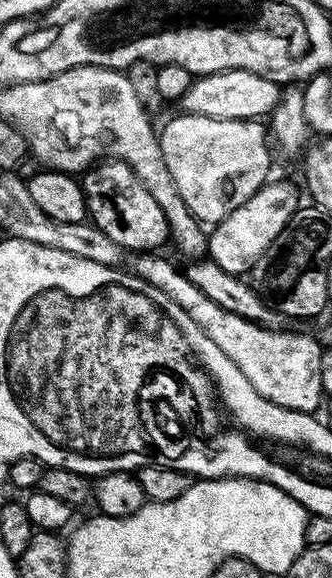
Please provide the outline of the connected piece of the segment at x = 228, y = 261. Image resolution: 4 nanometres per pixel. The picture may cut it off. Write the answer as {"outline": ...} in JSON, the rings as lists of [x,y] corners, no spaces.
{"outline":[[[287,182],[265,183],[258,192],[235,208],[223,221],[218,222],[208,236],[207,253],[226,273],[235,276],[250,274],[256,262],[284,230],[295,210],[300,206],[296,187]]]}

